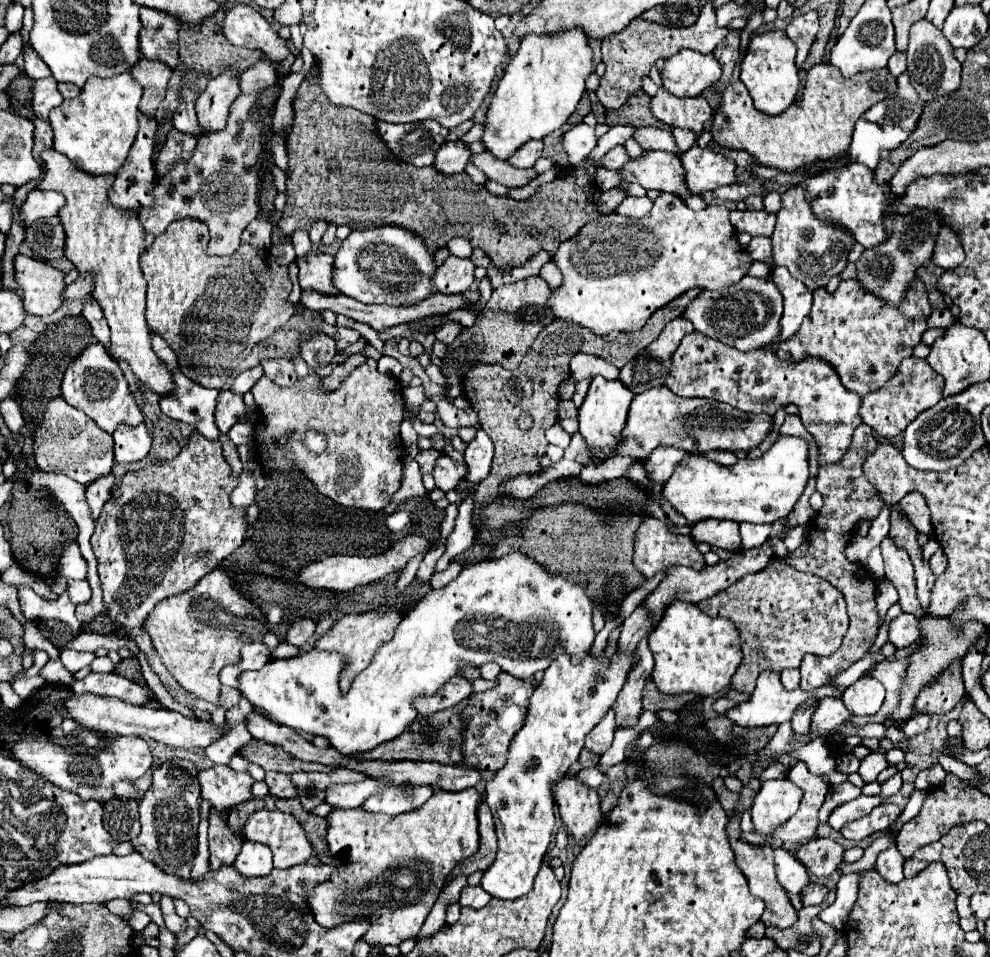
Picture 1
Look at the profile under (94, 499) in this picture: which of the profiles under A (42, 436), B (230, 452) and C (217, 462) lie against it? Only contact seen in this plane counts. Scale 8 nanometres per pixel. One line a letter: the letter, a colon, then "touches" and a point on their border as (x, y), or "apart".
A: touches (98, 480)
B: apart
C: touches (105, 501)

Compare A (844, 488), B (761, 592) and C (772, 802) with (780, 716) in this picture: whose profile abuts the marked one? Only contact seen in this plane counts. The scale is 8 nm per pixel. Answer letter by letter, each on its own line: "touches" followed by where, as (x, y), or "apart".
A: touches (813, 689)
B: touches (760, 674)
C: apart

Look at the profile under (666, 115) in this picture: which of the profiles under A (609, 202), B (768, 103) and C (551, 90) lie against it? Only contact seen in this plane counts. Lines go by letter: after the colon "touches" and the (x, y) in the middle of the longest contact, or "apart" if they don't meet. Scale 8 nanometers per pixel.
A: apart
B: apart
C: apart

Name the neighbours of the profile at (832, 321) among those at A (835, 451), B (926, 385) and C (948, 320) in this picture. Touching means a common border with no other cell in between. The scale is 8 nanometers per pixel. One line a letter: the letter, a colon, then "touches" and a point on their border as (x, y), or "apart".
A: touches (828, 363)
B: touches (889, 379)
C: touches (928, 318)

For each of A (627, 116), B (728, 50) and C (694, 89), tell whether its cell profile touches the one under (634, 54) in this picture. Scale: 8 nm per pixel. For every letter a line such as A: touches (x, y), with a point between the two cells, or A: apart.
A: touches (615, 109)
B: touches (719, 41)
C: touches (690, 49)

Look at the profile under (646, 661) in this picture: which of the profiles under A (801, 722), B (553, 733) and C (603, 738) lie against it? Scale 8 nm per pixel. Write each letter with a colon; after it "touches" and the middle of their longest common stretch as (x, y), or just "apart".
A: apart
B: touches (626, 678)
C: touches (614, 717)

